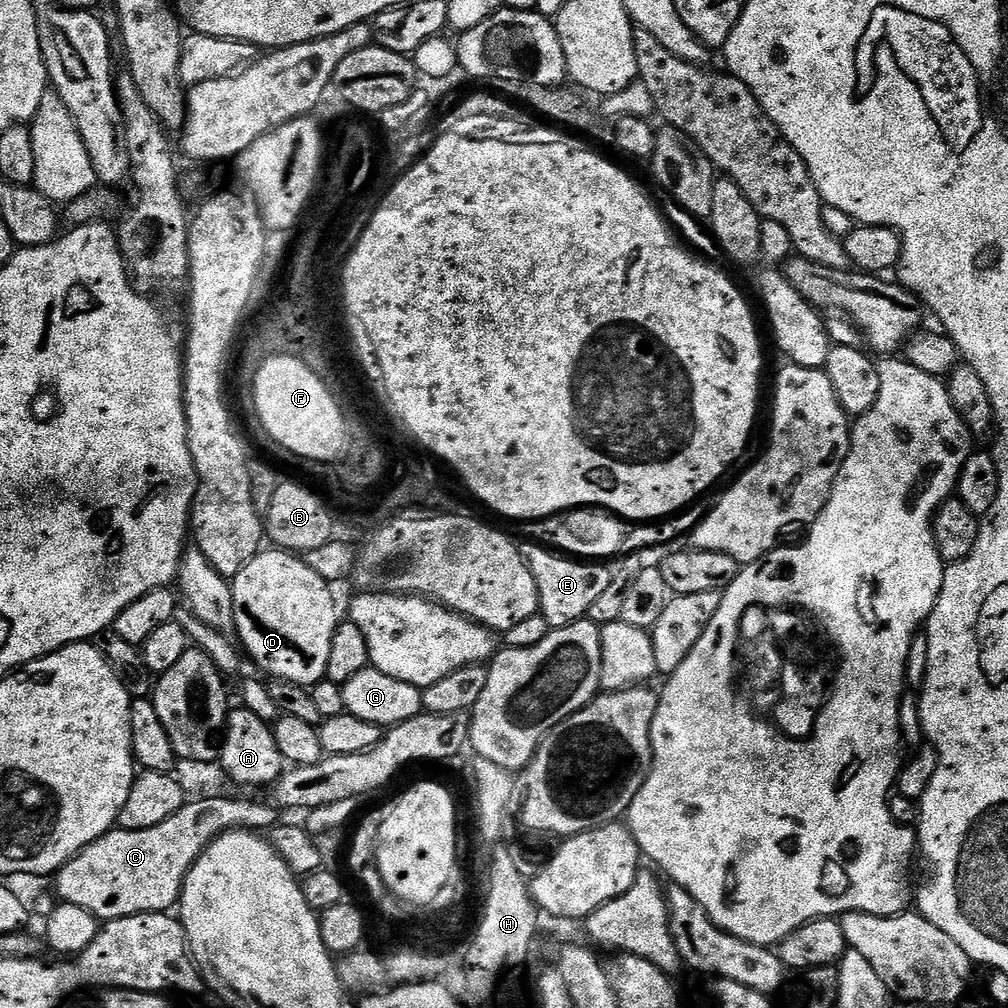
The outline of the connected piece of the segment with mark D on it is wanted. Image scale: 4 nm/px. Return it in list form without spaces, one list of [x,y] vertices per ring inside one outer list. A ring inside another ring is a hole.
[[[261,550],[237,576],[231,577],[234,602],[234,626],[243,651],[265,672],[265,677],[285,684],[297,684],[306,689],[326,677],[326,661],[330,659],[330,642],[338,623],[336,600],[329,581],[310,570],[307,559],[283,550]]]

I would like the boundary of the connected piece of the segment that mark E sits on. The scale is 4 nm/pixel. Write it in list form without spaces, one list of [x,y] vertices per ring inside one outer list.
[[[528,542],[522,548],[528,569],[534,574],[540,599],[539,615],[546,618],[549,629],[565,628],[585,619],[595,600],[610,586],[613,569],[604,562],[585,562],[580,558],[569,558],[549,550],[543,543]]]

